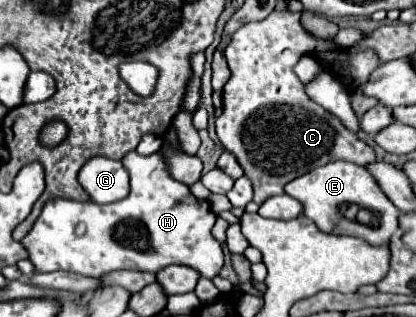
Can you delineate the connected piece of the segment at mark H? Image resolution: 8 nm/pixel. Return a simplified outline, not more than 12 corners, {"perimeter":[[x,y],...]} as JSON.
{"perimeter":[[161,152],[127,198],[53,198],[21,240],[35,272],[217,276],[209,200]]}

